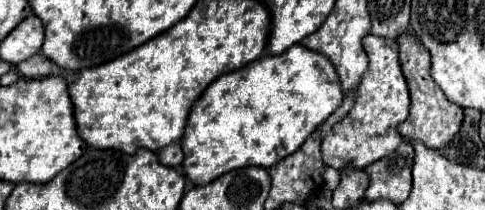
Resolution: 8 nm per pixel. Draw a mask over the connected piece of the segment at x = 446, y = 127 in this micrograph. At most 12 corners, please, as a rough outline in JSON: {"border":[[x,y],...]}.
{"border":[[410,32],[398,34],[410,114],[404,138],[446,148],[464,110],[430,78],[430,54]]}

